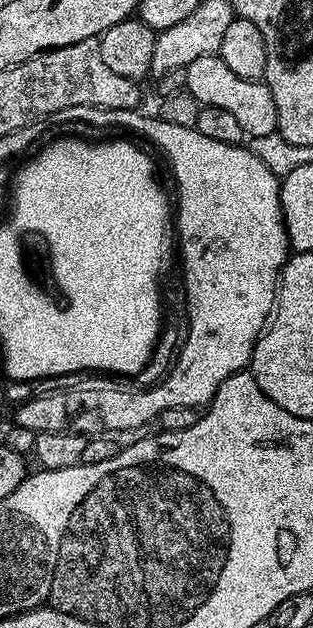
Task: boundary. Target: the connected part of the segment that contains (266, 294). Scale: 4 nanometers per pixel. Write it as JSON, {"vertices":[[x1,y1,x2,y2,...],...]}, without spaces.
{"vertices":[[151,116,147,122,138,122,138,118,134,122,77,122,73,129,82,136,94,136,99,132,125,132,127,135,135,134,135,136,130,136,133,136,135,139,147,138,152,145,159,146,166,153,166,158,170,161,170,170,174,173,174,182,178,185,176,202,180,206,180,216,176,221,176,237,178,249,181,251,181,276,188,286,186,308,187,310,194,310,194,330,190,330,186,354,182,354,182,362,178,362,178,370,174,370,174,378,170,378,170,382,166,382,166,386,162,386,162,390,154,390,154,394,145,394,144,392,128,392,124,388,113,390,110,386,70,386,67,390,50,390,47,394,40,395,39,398,37,396,31,396,19,405,22,407,18,410,18,418,16,418,17,425,23,426,24,428,32,428,35,434,43,434,44,432,72,432,73,434,98,436,103,432,140,428,146,423,155,421,158,415,164,413,168,408,180,408,181,406,205,407,214,399,214,393,220,388,220,384,224,384,224,380,228,380,228,376,243,373,249,367,254,346,257,344,258,338,263,334,263,330,266,329,268,319,275,309,279,278,282,274,282,268,286,265,286,261,290,258,292,251,290,249,290,237,286,231,286,221,282,219,282,205,280,204,280,192,278,191,280,178,276,174,273,174,269,170,268,165,264,164,263,160,260,160,258,156,254,155,245,145,229,146,228,144,220,144,220,140,208,140,208,136,200,136,200,132,192,126,168,124,168,120,157,116]]}

